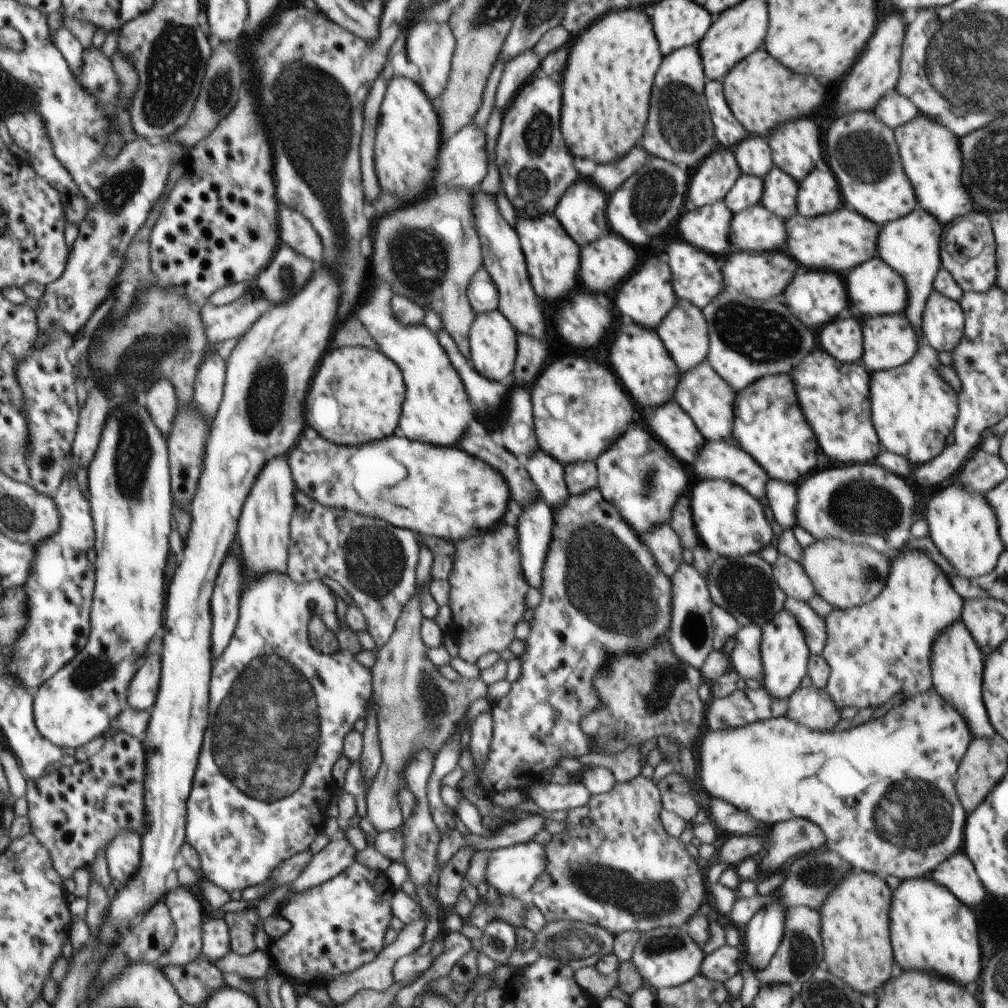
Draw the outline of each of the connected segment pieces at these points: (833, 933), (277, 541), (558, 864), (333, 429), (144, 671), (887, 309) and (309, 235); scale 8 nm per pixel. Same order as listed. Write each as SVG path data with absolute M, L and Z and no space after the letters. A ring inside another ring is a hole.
M853 870L828 894L822 908L818 910L822 922L820 936L822 936L825 954L823 965L834 976L838 976L850 988L858 990L863 995L878 990L890 978L890 968L895 961L890 942L890 904L892 904L892 890L885 879L874 873Z
M282 457L270 460L255 483L253 492L246 499L236 542L241 545L245 570L252 578L264 576L268 572L286 573L290 548L290 521L294 514L294 493L297 490L290 474L290 467Z
M644 775L637 776L630 782L616 782L614 788L607 793L592 795L588 804L583 807L569 810L566 818L566 830L552 836L552 840L544 845L546 848L546 872L542 878L536 880L528 895L529 900L542 912L546 922L583 922L600 926L614 936L627 931L643 933L658 927L681 927L684 926L692 916L700 910L704 896L706 894L706 870L698 864L698 859L690 856L686 850L686 845L674 836L670 836L661 821L661 792L656 783ZM590 820L590 824L585 826L582 822Z
M336 348L326 352L320 360L320 366L316 368L310 392L306 394L304 418L308 426L312 426L320 436L328 438L330 442L358 446L398 433L397 426L405 398L406 386L402 372L390 358L372 348Z
M148 654L129 688L129 708L134 710L149 710L156 702L160 688L160 672L162 658L160 654Z
M880 256L852 268L846 276L846 292L848 292L849 307L856 308L864 316L876 317L886 314L903 313L908 304L908 292L902 276L894 272L886 262L882 262Z
M280 204L278 209L279 240L318 265L322 260L322 241L309 220L296 210Z

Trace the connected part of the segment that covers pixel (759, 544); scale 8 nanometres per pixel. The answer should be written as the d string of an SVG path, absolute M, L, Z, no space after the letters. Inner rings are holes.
M704 479L690 488L689 498L693 526L696 528L701 545L706 549L725 557L739 557L758 555L768 544L775 543L776 537L768 520L766 520L764 506L760 504L760 500L746 492L746 489L740 488L738 484L724 479Z

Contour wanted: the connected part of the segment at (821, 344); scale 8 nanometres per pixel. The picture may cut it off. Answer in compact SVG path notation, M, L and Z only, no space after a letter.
M837 317L820 328L818 347L843 363L860 363L864 354L863 332L856 318Z

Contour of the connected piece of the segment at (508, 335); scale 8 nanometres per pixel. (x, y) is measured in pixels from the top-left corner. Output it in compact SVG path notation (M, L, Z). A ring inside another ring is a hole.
M498 309L475 314L469 332L469 344L471 363L478 374L510 388L516 384L513 372L518 356L518 333Z

